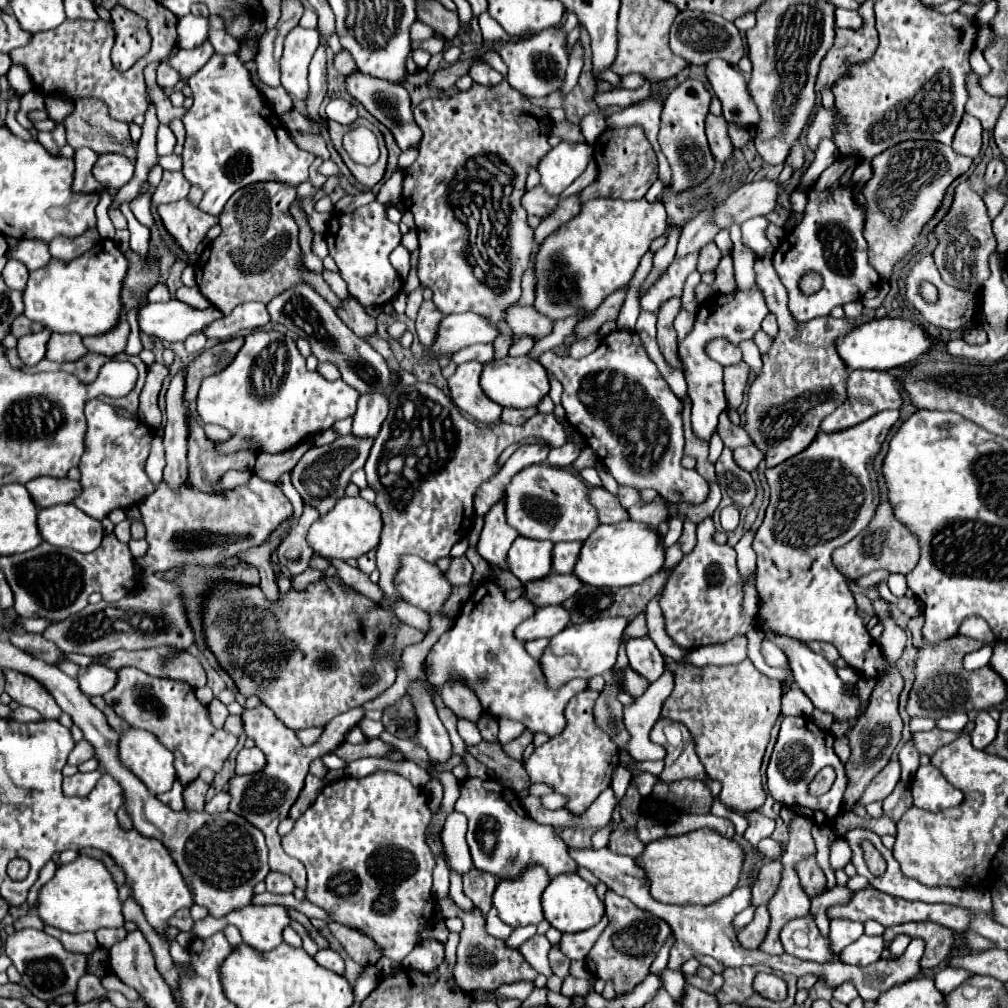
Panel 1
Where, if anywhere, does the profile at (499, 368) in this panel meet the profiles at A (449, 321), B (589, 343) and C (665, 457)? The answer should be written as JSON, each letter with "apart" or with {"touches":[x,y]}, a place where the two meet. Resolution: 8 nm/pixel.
{"A":"apart","B":"apart","C":{"touches":[543,366]}}

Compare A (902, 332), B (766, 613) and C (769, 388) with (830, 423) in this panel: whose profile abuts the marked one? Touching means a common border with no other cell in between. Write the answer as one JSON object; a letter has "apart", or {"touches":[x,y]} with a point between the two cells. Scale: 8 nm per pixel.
{"A":{"touches":[873,370]},"B":{"touches":[858,423]},"C":{"touches":[841,404]}}

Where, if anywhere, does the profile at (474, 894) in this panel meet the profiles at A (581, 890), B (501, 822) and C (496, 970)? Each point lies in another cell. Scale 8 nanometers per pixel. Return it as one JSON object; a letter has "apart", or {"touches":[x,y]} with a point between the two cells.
{"A":"apart","B":{"touches":[486,871]},"C":{"touches":[480,909]}}

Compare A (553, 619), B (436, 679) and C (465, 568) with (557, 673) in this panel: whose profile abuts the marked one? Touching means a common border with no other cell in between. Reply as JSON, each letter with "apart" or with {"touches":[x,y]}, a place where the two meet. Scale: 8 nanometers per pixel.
{"A":{"touches":[560,631]},"B":{"touches":[557,686]},"C":"apart"}

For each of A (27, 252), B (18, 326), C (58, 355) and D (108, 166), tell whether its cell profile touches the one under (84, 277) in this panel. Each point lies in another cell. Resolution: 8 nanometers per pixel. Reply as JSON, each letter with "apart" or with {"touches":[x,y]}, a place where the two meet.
{"A":{"touches":[41,268]},"B":{"touches":[27,317]},"C":{"touches":[67,332]},"D":"apart"}

